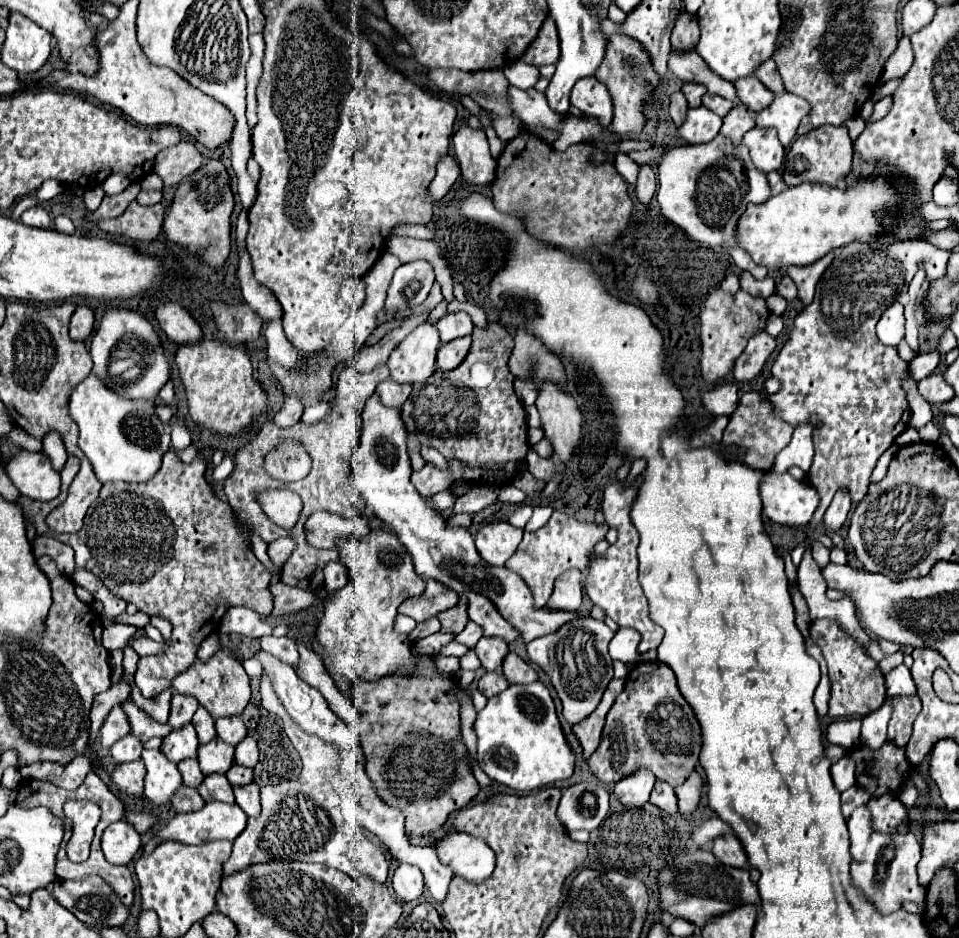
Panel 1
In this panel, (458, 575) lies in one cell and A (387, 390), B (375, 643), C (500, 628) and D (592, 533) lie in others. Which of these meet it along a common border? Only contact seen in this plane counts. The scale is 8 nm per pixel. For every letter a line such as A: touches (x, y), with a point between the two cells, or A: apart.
A: touches (383, 403)
B: touches (407, 552)
C: touches (498, 610)
D: touches (526, 585)

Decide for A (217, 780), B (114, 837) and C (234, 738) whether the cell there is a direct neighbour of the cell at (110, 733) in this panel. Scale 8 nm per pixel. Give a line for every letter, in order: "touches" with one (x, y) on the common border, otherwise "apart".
A: apart
B: apart
C: apart

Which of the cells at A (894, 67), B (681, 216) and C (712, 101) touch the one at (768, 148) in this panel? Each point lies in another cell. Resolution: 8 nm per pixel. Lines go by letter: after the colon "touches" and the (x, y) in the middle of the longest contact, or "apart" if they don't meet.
A: apart
B: touches (751, 161)
C: apart

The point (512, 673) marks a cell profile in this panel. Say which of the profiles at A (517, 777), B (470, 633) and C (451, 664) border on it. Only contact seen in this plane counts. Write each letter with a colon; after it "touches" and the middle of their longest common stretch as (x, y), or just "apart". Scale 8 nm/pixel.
A: touches (523, 683)
B: apart
C: apart

